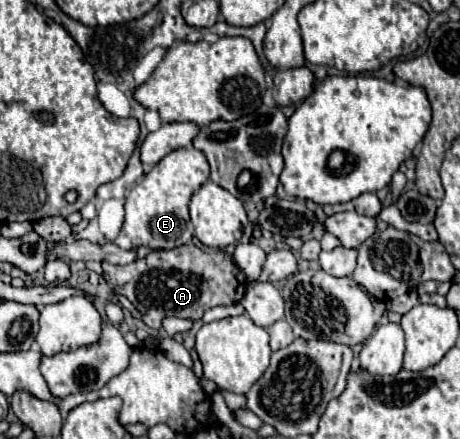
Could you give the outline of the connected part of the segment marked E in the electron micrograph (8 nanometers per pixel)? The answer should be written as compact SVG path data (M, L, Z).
M183 147L183 149L175 149L169 155L165 155L145 177L143 181L139 181L125 197L125 223L121 233L115 239L115 245L119 245L121 249L133 249L133 247L141 247L141 245L149 245L153 249L175 249L185 245L187 241L191 241L193 237L193 225L189 219L189 199L191 195L209 179L209 163L205 159L205 155L193 147Z

